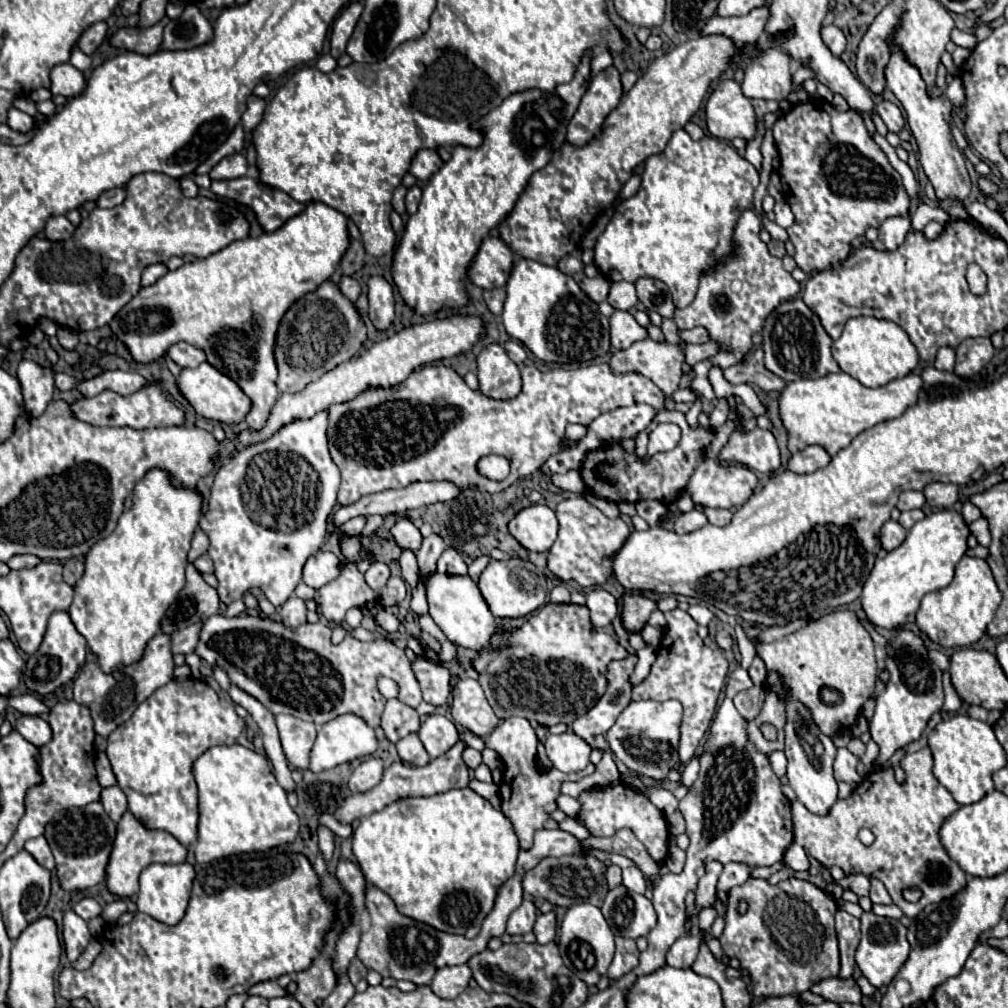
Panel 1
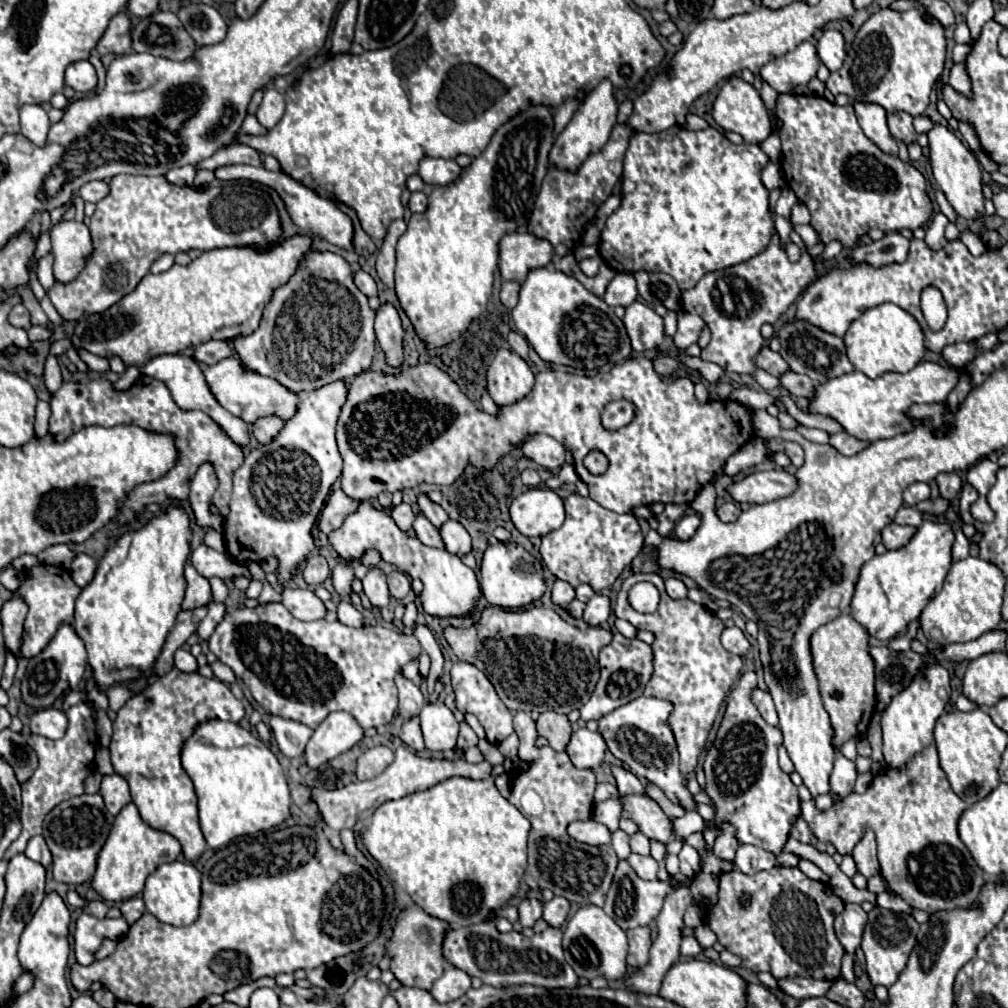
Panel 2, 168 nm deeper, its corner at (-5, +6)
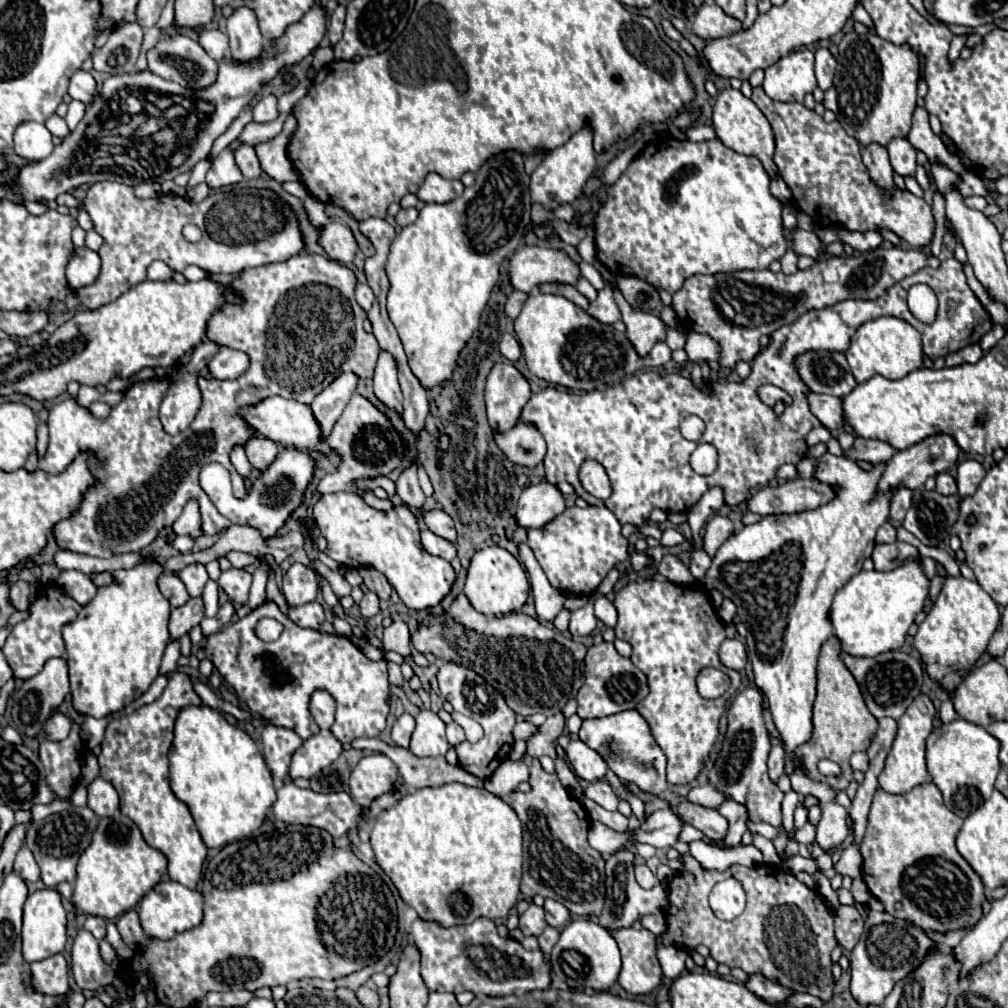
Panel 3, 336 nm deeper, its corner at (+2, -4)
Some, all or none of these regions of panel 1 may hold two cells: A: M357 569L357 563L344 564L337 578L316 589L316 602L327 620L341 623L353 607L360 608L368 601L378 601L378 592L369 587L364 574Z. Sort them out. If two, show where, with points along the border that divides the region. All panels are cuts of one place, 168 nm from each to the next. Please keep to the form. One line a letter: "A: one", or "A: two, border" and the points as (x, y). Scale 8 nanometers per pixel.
A: one

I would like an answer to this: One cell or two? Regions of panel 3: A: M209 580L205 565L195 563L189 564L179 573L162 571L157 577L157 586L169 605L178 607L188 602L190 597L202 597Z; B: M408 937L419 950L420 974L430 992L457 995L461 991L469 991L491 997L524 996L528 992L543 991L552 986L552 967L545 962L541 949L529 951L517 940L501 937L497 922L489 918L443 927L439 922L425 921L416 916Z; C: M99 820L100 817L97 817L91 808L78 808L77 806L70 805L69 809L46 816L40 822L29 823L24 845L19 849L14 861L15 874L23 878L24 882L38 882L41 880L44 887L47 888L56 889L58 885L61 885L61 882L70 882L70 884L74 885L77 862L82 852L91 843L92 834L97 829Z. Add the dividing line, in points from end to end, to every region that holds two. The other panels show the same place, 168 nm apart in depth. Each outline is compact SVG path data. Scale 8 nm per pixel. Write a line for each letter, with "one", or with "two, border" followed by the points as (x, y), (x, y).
A: two, border (178, 573), (180, 581), (190, 596)
B: one
C: two, border (24, 844), (38, 866), (40, 879)

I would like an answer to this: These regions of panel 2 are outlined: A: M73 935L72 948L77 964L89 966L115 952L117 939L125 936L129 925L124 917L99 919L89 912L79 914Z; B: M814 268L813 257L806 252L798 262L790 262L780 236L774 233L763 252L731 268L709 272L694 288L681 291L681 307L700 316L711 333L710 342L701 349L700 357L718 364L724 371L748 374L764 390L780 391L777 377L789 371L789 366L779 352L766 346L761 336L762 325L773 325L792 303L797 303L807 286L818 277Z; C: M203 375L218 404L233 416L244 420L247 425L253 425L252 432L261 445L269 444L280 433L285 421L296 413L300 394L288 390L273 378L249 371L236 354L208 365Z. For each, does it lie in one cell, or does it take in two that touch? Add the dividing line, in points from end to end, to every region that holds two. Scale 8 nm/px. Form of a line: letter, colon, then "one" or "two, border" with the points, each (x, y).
A: two, border (115, 940), (113, 938), (106, 938), (95, 951), (95, 959)
B: two, border (765, 346), (755, 355), (754, 361), (762, 369), (776, 377)
C: two, border (285, 420), (276, 414), (268, 414), (260, 417), (253, 425)

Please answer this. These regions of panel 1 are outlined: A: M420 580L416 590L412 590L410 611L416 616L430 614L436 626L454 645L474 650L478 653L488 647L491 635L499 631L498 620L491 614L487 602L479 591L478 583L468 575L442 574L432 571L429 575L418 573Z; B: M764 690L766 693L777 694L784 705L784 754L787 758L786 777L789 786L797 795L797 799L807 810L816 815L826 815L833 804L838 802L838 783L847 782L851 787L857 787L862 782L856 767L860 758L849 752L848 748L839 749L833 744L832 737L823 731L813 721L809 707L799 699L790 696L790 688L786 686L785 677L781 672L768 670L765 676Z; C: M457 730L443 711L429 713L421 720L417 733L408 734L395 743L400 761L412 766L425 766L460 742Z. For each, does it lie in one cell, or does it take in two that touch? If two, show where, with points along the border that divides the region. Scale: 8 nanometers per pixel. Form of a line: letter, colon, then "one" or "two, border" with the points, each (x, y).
A: two, border (421, 578), (423, 591), (426, 594), (428, 612)
B: two, border (838, 749), (832, 764), (833, 777), (838, 782)
C: two, border (417, 733), (424, 750), (432, 758)

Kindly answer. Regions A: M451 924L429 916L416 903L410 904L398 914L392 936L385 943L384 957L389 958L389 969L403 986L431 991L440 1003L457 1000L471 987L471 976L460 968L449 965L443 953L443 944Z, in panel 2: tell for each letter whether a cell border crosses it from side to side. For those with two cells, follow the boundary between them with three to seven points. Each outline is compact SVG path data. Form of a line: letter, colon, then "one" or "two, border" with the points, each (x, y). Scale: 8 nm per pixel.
A: two, border (448, 965), (433, 982), (431, 990)

